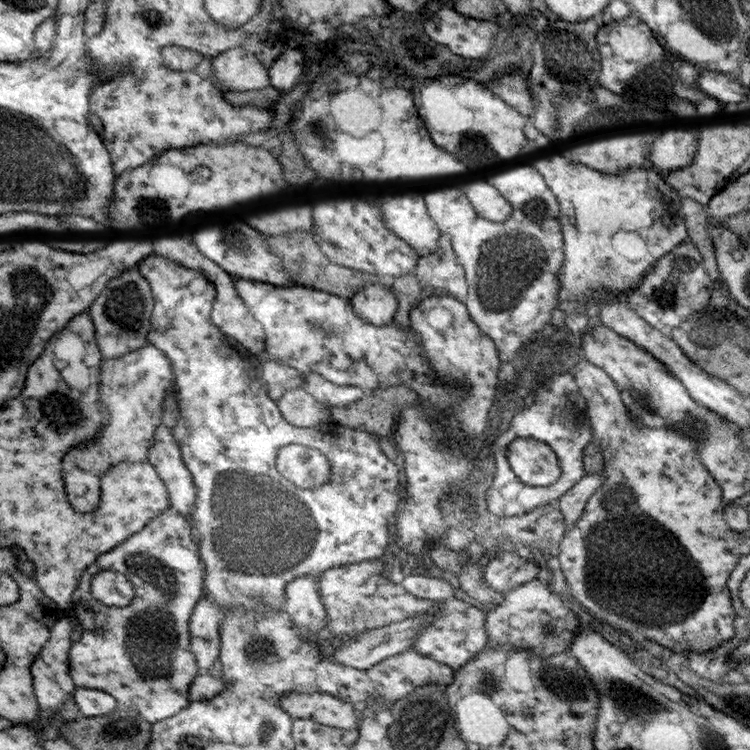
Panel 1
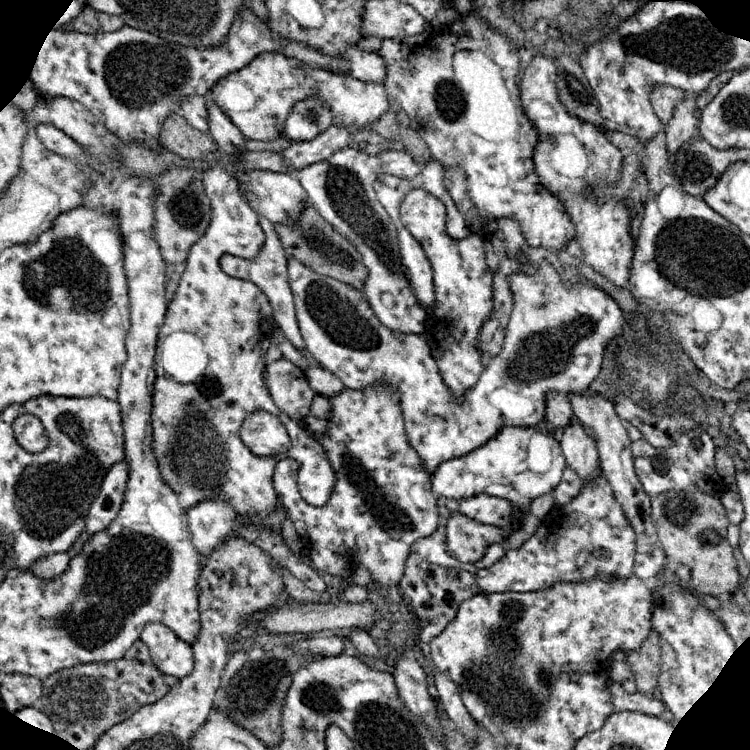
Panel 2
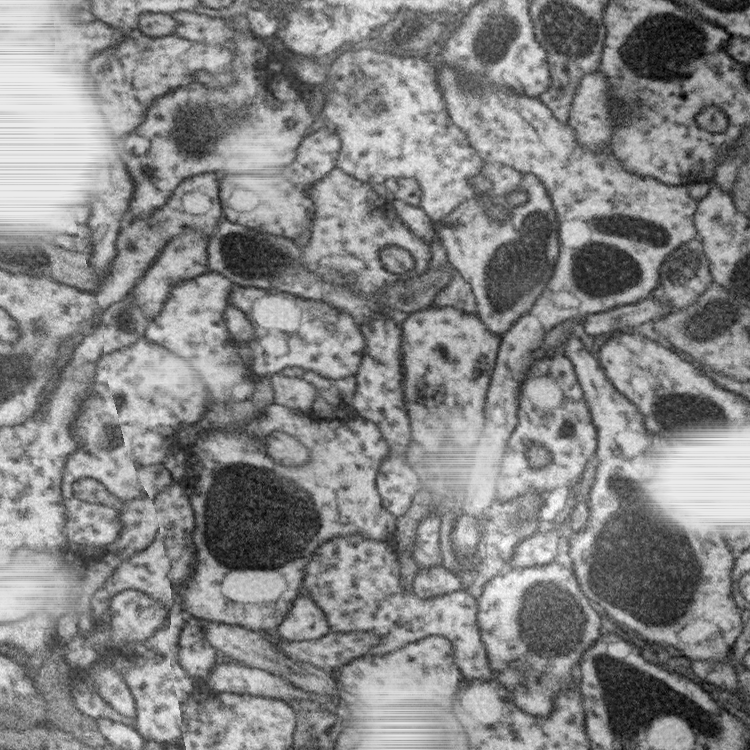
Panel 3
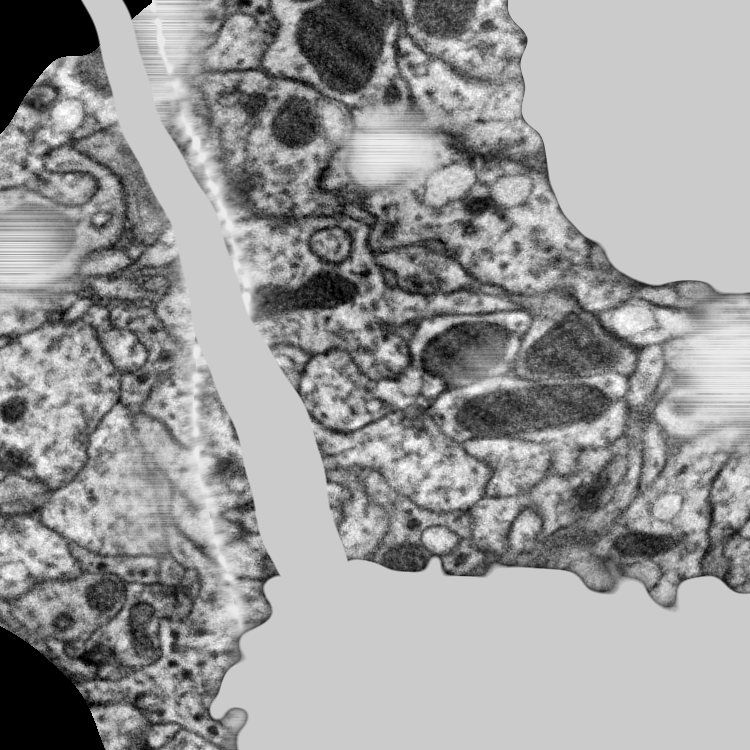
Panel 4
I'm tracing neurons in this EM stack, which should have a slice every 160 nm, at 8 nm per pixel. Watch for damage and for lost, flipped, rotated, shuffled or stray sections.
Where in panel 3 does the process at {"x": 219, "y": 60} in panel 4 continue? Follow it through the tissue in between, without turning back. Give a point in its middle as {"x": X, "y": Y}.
{"x": 229, "y": 677}

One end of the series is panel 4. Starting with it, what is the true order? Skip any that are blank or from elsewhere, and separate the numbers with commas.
4, 2, 1, 3

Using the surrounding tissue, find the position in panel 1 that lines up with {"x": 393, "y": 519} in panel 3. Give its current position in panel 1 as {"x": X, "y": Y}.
{"x": 395, "y": 527}

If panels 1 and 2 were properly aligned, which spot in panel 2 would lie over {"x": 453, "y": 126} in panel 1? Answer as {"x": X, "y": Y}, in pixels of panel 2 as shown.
{"x": 571, "y": 175}

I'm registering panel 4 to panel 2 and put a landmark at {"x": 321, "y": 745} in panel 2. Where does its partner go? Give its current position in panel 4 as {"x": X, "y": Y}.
{"x": 57, "y": 177}

